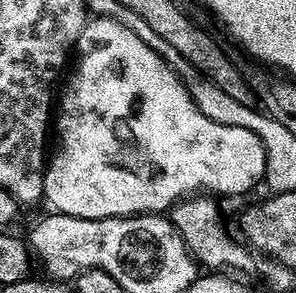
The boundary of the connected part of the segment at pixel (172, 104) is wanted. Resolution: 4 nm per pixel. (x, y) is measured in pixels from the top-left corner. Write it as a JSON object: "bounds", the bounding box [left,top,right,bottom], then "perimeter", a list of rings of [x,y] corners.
{"bounds":[44,17,266,219],"perimeter":[[[92,17],[85,22],[80,39],[75,45],[74,67],[76,72],[68,79],[64,92],[58,95],[58,110],[54,119],[60,122],[60,132],[55,132],[56,156],[47,160],[44,168],[44,199],[49,203],[53,212],[87,219],[101,219],[102,217],[122,217],[123,215],[155,215],[167,212],[179,200],[191,196],[193,193],[208,192],[213,196],[244,195],[252,191],[264,178],[266,165],[266,149],[262,141],[250,129],[231,127],[210,121],[193,101],[192,94],[186,83],[172,72],[172,67],[139,35],[131,31],[124,23],[119,23],[116,17]]]}

